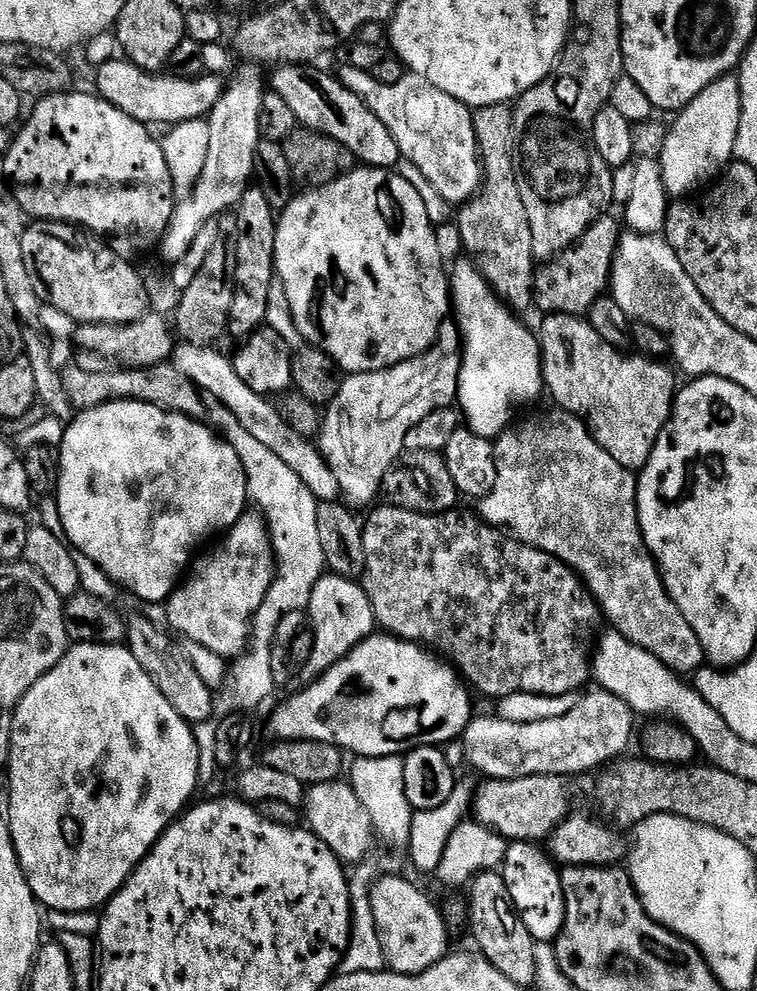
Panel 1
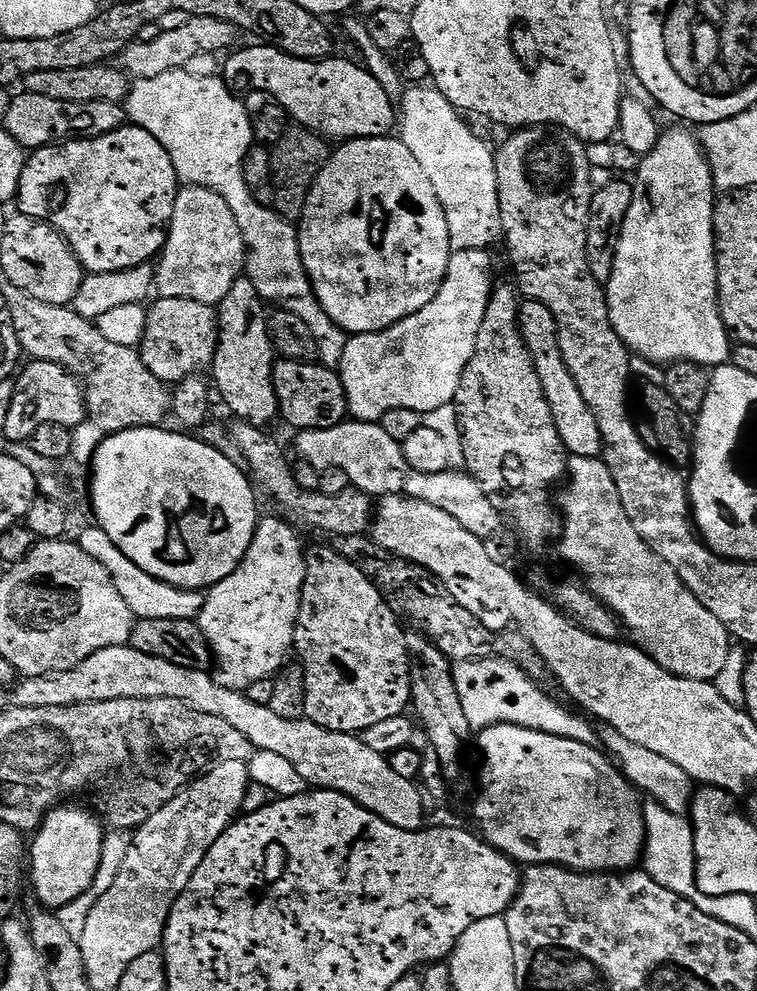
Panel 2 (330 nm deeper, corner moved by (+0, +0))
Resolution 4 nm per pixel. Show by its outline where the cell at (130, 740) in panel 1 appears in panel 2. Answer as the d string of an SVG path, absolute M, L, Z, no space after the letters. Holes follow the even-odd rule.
M57 806L48 813L30 844L30 888L36 891L43 907L58 910L66 902L74 902L78 894L90 890L94 874L98 874L98 862L102 862L102 842L105 825L95 811L84 808Z

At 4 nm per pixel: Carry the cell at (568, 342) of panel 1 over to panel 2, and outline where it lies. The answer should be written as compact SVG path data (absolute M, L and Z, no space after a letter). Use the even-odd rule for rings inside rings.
M525 299L521 303L520 333L525 346L528 347L528 353L532 356L538 378L542 382L546 402L550 402L550 410L554 414L554 422L558 426L558 434L562 438L565 450L572 456L599 457L604 450L602 430L598 430L598 422L590 406L586 406L586 398L582 398L582 390L578 390L578 382L574 382L562 358L556 319L550 314L550 310L546 310L546 306L542 306L542 302Z

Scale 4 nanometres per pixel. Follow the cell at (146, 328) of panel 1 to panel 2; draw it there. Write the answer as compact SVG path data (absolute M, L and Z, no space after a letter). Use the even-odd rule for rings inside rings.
M186 298L157 299L155 303L148 308L146 334L138 351L142 362L146 362L146 370L150 370L154 378L175 386L180 380L207 369L216 357L216 343L220 337L218 312L213 305L190 302Z

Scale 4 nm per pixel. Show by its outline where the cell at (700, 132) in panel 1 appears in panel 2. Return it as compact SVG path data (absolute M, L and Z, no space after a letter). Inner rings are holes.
M665 131L658 146L641 159L634 173L630 210L626 210L622 234L618 238L614 270L606 285L610 322L618 338L622 338L624 345L637 357L645 356L659 366L676 364L680 360L705 366L729 363L734 344L720 313L716 235L712 221L717 199L712 167L693 133L691 136L688 132Z

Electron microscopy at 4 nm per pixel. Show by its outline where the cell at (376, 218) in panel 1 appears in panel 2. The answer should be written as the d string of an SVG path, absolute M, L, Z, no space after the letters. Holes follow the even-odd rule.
M391 135L370 138L369 140L350 140L339 145L340 148L331 153L326 166L318 174L314 186L310 190L308 200L304 203L304 215L298 221L300 237L300 253L308 280L312 284L312 292L318 298L326 314L342 329L345 334L370 334L381 332L406 318L410 314L418 314L422 306L430 306L430 302L438 294L442 282L448 277L450 258L454 251L450 242L450 226L446 222L446 210L442 202L438 202L438 194L434 194L434 186L430 178L426 178L426 170L418 163L418 158L410 154L403 140Z

